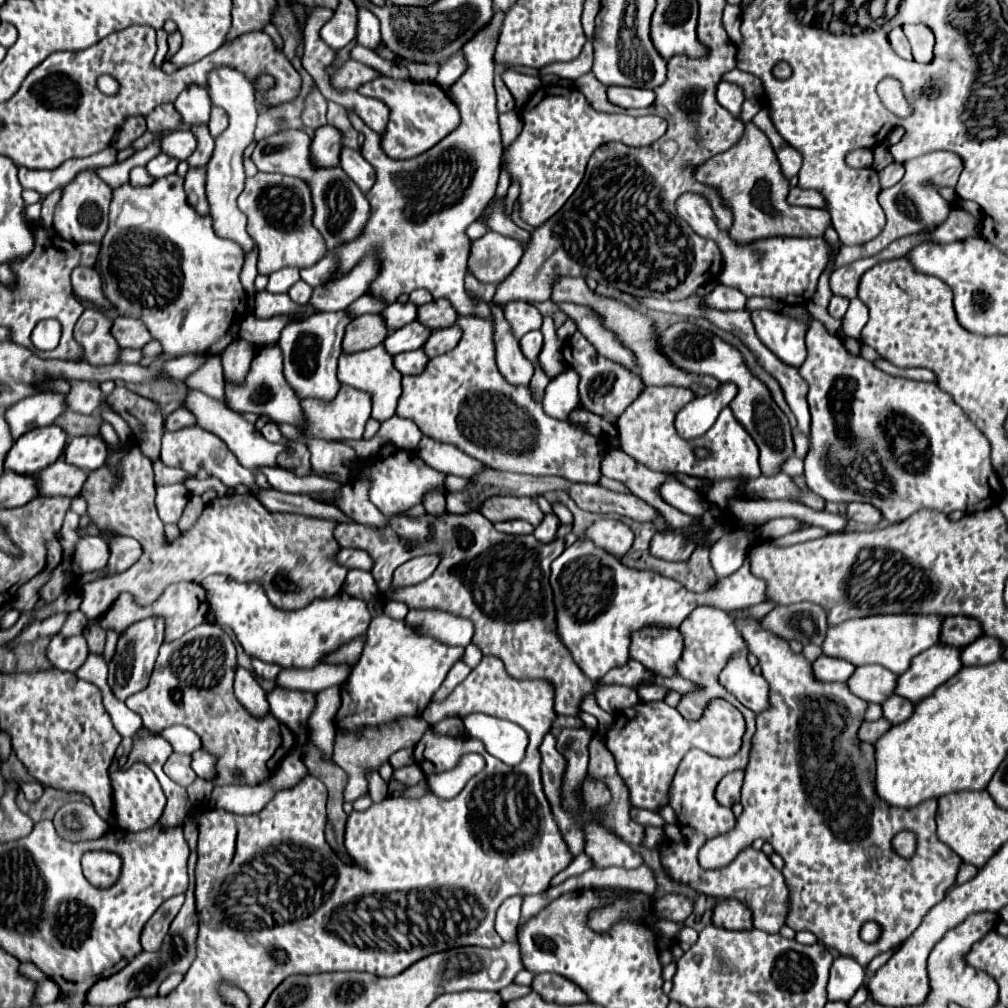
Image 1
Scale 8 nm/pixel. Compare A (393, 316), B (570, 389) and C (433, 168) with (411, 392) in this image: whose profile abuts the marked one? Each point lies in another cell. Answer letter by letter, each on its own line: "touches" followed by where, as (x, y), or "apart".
A: apart
B: touches (549, 415)
C: touches (478, 317)

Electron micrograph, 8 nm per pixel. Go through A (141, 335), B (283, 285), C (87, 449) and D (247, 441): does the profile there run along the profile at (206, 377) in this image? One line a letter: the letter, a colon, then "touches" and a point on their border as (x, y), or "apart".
A: apart
B: apart
C: apart
D: touches (208, 396)

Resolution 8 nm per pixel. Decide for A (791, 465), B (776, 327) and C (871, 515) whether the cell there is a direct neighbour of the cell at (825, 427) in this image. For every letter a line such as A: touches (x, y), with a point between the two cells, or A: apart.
A: touches (803, 467)
B: touches (804, 334)
C: touches (871, 504)

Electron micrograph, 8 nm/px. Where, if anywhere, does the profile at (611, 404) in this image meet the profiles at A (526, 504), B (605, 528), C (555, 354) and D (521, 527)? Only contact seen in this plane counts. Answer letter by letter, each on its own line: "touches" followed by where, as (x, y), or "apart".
A: apart
B: apart
C: touches (563, 355)
D: apart

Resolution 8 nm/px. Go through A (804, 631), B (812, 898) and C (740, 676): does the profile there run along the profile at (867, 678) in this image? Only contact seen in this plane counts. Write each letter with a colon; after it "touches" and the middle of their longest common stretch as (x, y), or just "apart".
A: apart
B: touches (854, 694)
C: apart

